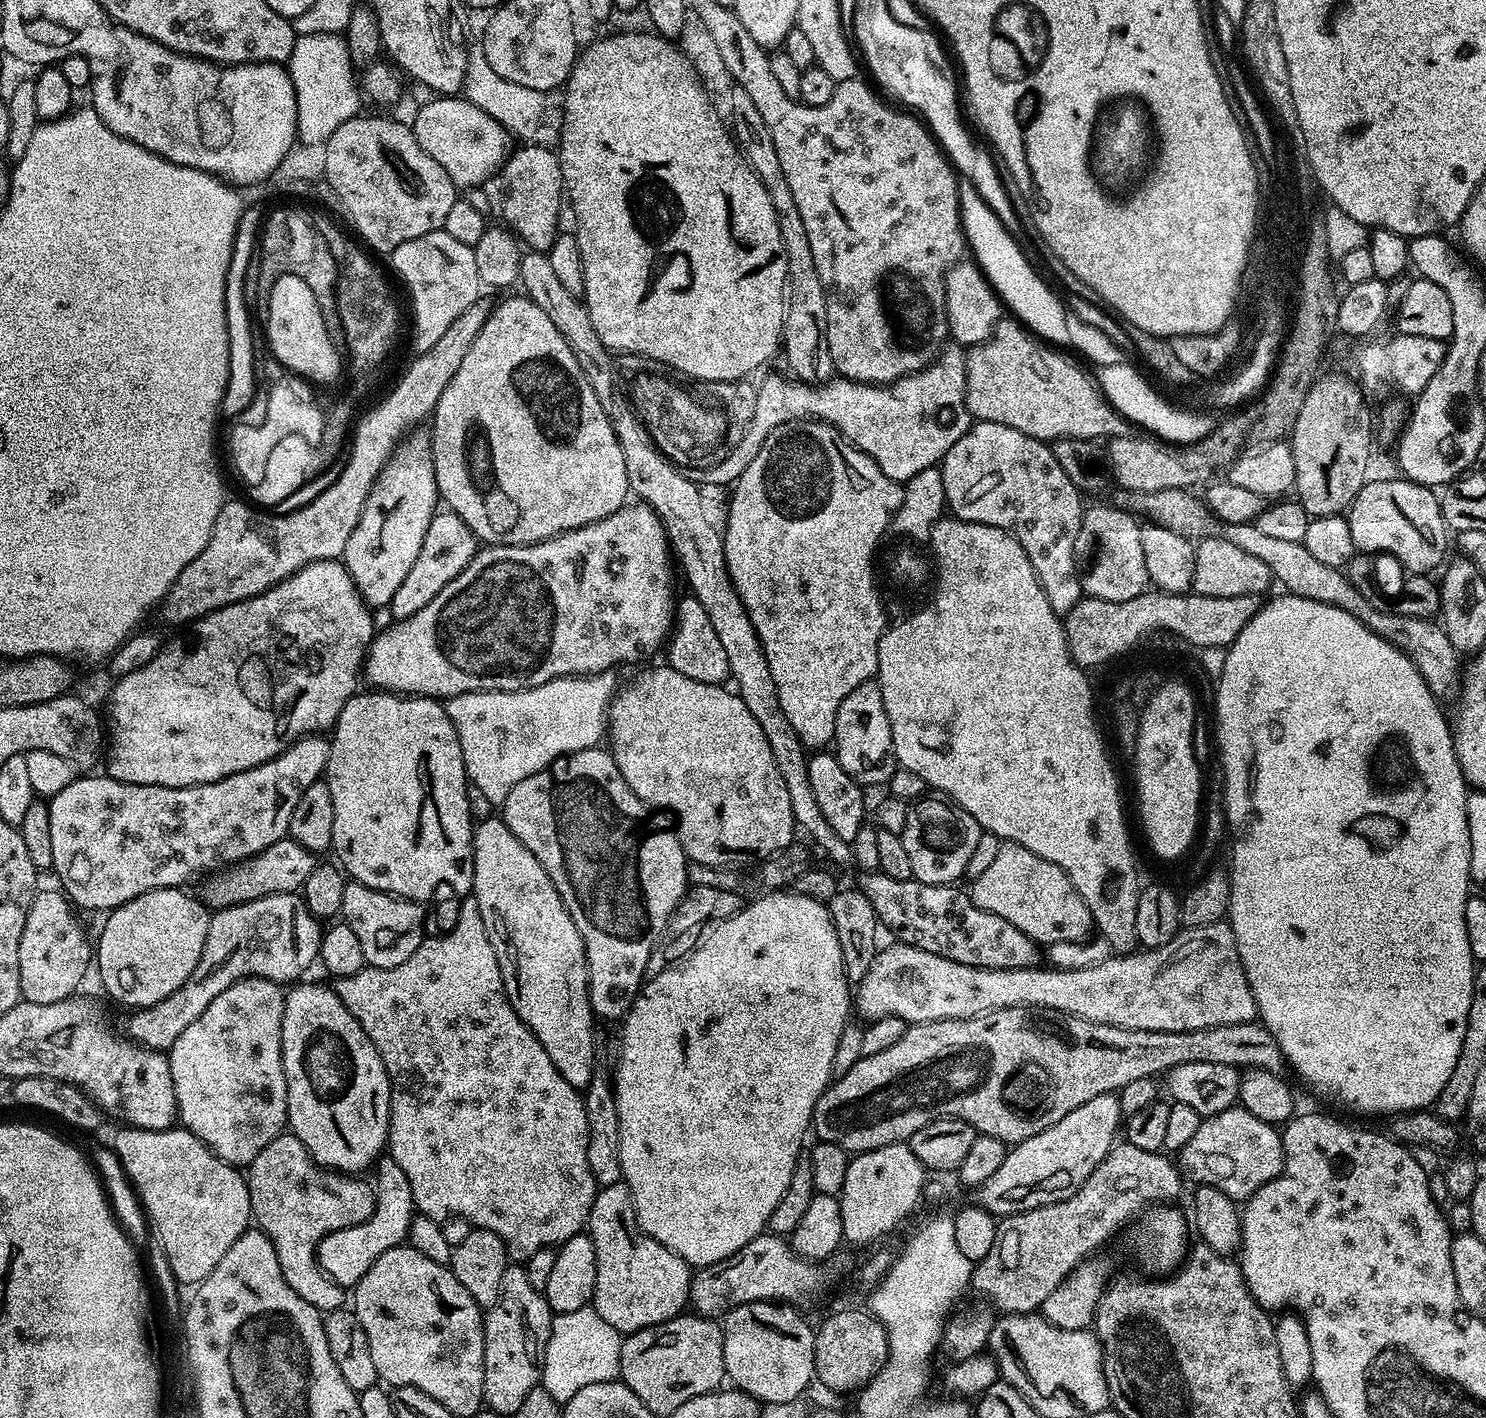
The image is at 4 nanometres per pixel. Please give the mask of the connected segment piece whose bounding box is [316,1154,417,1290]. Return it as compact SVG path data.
M384 1154L374 1165L375 1172L376 1205L372 1217L361 1224L346 1226L339 1228L337 1232L326 1234L316 1247L316 1260L320 1263L320 1269L345 1290L355 1288L362 1274L366 1274L366 1270L374 1266L379 1256L386 1254L386 1250L401 1247L407 1241L412 1219L417 1215L412 1187L402 1171L402 1166L395 1164L391 1155Z

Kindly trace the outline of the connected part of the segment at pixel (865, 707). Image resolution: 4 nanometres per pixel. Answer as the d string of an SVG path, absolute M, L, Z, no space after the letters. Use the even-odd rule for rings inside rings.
M875 679L867 680L862 686L854 686L854 690L850 690L846 698L842 698L842 706L838 706L834 734L834 755L842 770L850 774L850 778L854 778L862 786L887 785L898 765L896 752L892 748L890 718L882 702L882 690Z

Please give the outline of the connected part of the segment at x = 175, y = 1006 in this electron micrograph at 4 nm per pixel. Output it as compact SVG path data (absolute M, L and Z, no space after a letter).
M294 892L270 894L266 898L213 911L206 930L206 942L202 946L202 958L198 958L198 966L190 970L190 978L186 978L186 982L182 982L182 986L178 986L174 994L162 998L162 1002L133 1011L132 1017L128 1020L127 1035L135 1043L143 1044L145 1048L157 1050L171 1048L178 1034L182 1034L182 1030L186 1030L186 1026L190 1026L190 1022L194 1022L194 1018L198 1018L198 1014L202 1014L202 1010L206 1010L206 1006L210 1006L210 1002L214 1002L214 998L218 998L218 994L222 994L222 990L226 990L234 982L245 980L248 976L273 980L281 986L299 981L303 977L300 975L312 963L314 965L317 963L321 935L321 921L304 905L303 895Z

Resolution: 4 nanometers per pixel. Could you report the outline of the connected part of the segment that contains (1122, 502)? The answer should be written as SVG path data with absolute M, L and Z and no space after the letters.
M1183 488L1154 490L1153 492L1116 490L1110 500L1115 507L1131 510L1143 517L1145 521L1157 524L1160 528L1170 530L1179 536L1203 538L1218 536L1222 532L1224 539L1234 542L1234 546L1240 547L1241 550L1246 550L1246 554L1254 554L1254 558L1262 558L1262 563L1270 570L1273 581L1277 585L1281 584L1284 587L1281 589L1285 593L1329 604L1338 610L1346 610L1354 618L1361 620L1374 634L1378 634L1383 640L1407 654L1430 686L1432 693L1441 701L1446 702L1450 696L1451 698L1459 697L1462 686L1462 663L1460 664L1462 656L1450 642L1450 638L1446 638L1444 629L1439 623L1431 619L1406 617L1395 610L1384 612L1375 609L1348 581L1348 577L1341 569L1318 562L1306 550L1303 542L1285 542L1278 538L1267 537L1258 530L1254 522L1224 524L1222 528L1221 521L1213 515L1205 501L1199 495L1196 497L1191 496L1192 494L1191 491Z

